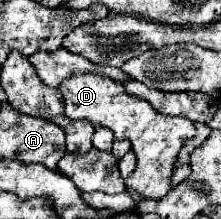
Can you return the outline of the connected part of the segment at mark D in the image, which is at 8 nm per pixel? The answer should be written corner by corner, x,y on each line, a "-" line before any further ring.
77,73
59,85
65,117
87,119
93,125
103,125
115,133
115,139
127,137
137,155
137,167
133,175
125,179
127,189
141,197
161,199
171,191
171,175
177,163
177,153
187,139
195,137
195,123
185,117
165,117
157,113
147,101
131,97
123,91
123,83
109,77
99,77
99,73

